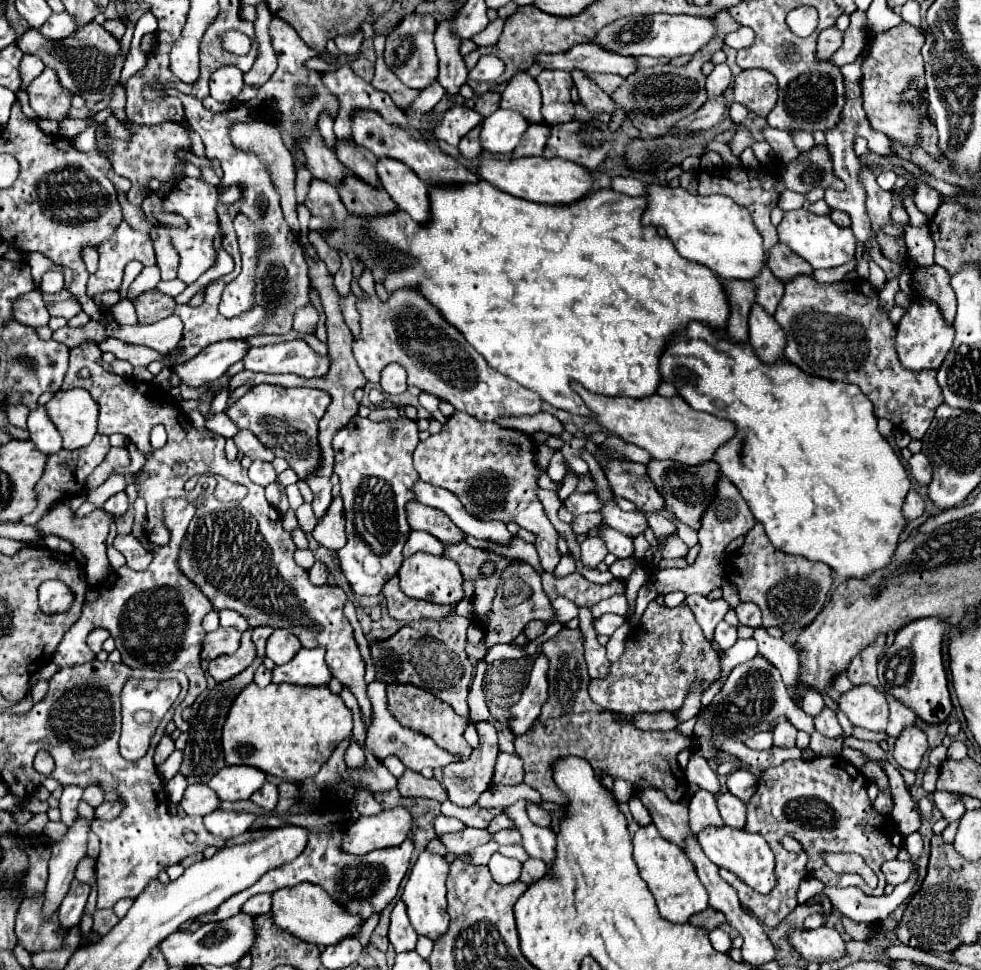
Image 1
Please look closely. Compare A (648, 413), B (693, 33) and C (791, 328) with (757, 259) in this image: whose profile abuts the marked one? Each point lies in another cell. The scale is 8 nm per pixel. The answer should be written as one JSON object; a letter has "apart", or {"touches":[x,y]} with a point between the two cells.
{"A":"apart","B":"apart","C":"apart"}

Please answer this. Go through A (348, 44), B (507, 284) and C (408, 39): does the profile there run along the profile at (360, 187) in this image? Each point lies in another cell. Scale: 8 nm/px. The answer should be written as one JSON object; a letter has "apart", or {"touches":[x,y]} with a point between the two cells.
{"A":"apart","B":{"touches":[372,215]},"C":"apart"}

